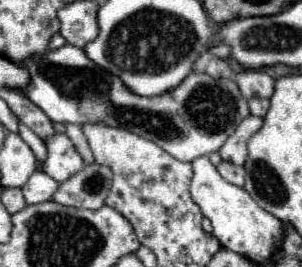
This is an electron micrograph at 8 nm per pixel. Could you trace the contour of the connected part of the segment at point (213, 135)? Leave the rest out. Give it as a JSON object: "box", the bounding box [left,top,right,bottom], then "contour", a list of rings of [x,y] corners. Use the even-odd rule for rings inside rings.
{"box":[20,44,250,162],"contour":[[[70,44],[48,50],[42,56],[30,56],[22,62],[22,68],[28,70],[30,82],[20,92],[42,108],[52,122],[106,122],[108,126],[124,128],[152,140],[182,162],[218,152],[236,126],[250,116],[248,102],[242,98],[234,80],[192,72],[174,90],[146,98],[130,92],[116,74],[102,70],[86,58],[82,48]]]}

